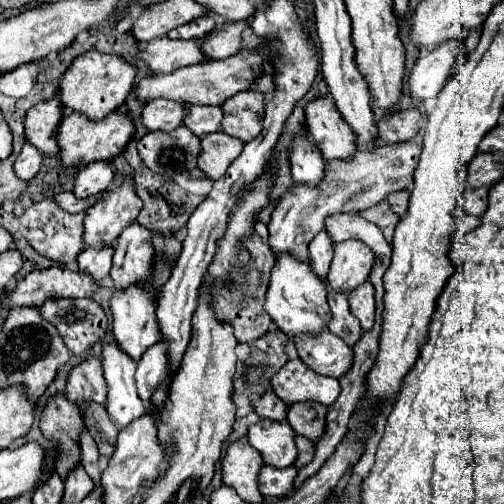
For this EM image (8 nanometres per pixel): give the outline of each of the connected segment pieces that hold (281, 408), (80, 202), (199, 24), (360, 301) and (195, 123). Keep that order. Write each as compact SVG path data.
M271 391L263 393L257 401L251 403L255 413L261 417L261 419L275 419L275 421L281 421L285 419L285 411L287 411L287 405L283 401L279 401L279 397L275 397Z
M59 193L55 197L55 201L59 201L59 207L61 209L67 209L69 213L81 213L81 211L87 211L89 207L93 207L97 203L97 197L87 197L87 199L79 199L75 197L73 193Z
M207 13L207 15L203 15L203 17L197 17L197 19L193 19L191 23L185 23L185 25L181 25L181 27L175 27L175 29L171 29L169 33L167 33L167 37L169 39L201 39L201 37L205 37L211 29L215 29L215 19L213 19L213 15L211 13Z
M369 281L349 293L349 309L361 321L363 331L371 329L375 321L375 299L373 299L373 289Z
M191 105L191 109L187 109L187 115L183 119L183 125L187 129L191 129L197 137L203 137L207 133L219 131L223 113L221 107L201 107L201 105Z

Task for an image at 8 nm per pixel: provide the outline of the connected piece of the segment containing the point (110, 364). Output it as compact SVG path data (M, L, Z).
M109 341L101 351L105 381L107 381L107 413L117 427L129 425L139 413L145 411L143 401L135 389L135 367L133 361L117 341Z

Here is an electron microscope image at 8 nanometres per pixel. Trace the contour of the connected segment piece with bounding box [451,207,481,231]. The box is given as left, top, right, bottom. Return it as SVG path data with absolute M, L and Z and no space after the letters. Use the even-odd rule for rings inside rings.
M459 207L451 213L453 217L455 217L455 221L457 221L457 227L459 227L459 231L471 231L471 229L475 229L477 225L479 225L479 217L473 217L473 215L467 215L467 213L463 213Z

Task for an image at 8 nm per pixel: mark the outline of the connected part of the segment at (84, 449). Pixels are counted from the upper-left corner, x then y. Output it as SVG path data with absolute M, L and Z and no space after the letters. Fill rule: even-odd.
M87 429L79 435L79 449L81 449L81 465L87 471L87 475L93 479L93 483L99 483L101 469L99 469L99 449L93 441L93 437L87 433Z

